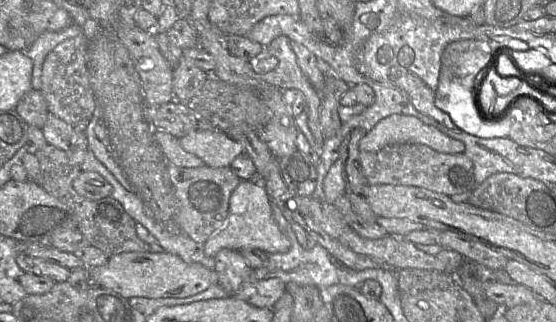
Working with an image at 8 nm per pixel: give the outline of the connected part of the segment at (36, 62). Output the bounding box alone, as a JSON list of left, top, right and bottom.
[25,24,83,90]

